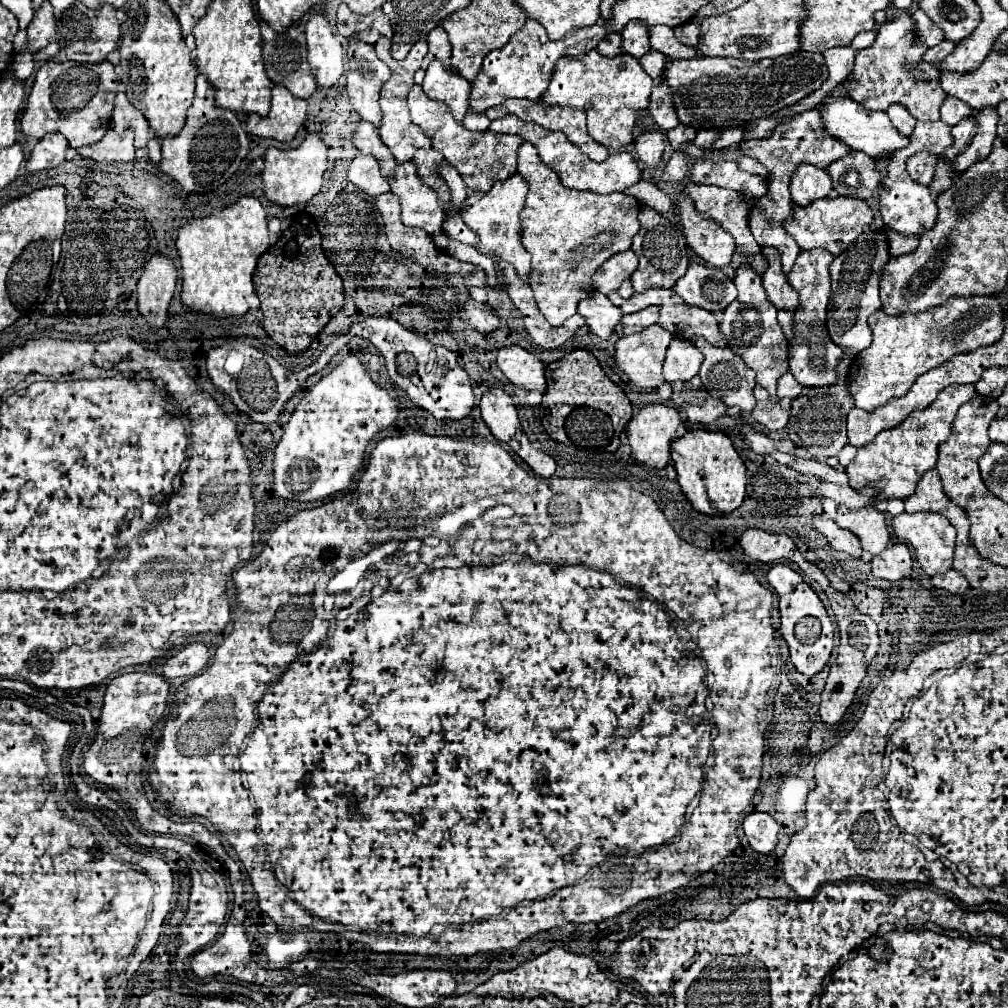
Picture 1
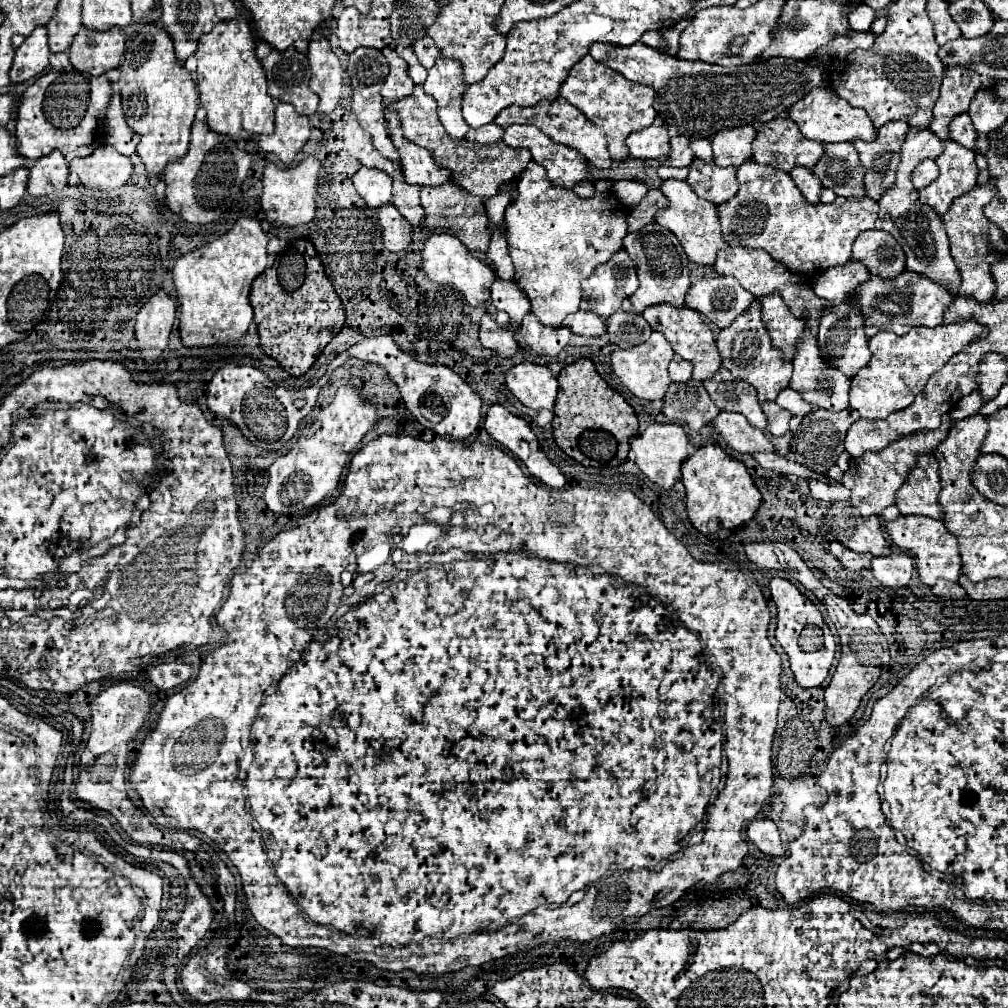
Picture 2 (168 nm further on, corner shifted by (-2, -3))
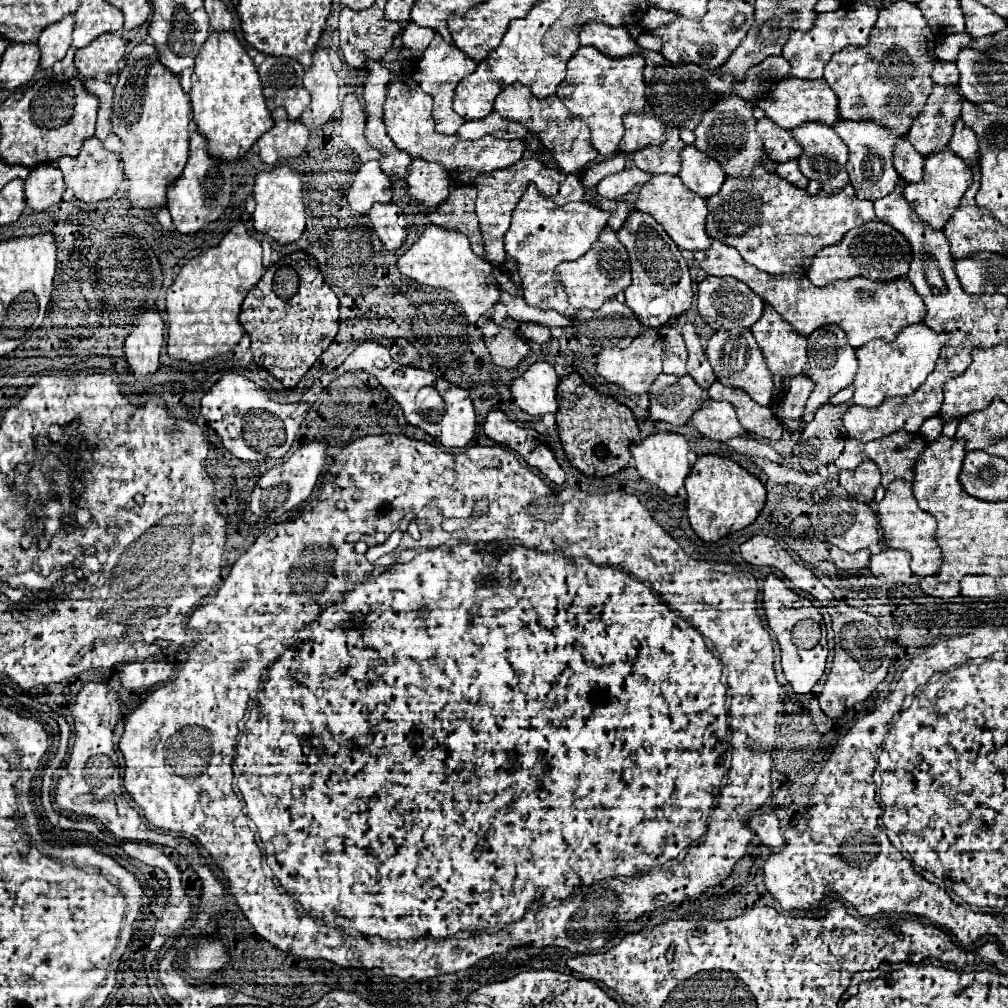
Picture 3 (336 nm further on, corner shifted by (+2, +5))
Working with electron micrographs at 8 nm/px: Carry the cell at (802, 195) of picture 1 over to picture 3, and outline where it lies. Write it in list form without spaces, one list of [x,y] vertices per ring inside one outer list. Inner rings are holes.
[[[797,159],[779,163],[779,165],[777,165],[777,173],[779,173],[783,179],[787,179],[789,183],[793,183],[793,185],[797,185],[797,187],[801,187],[801,189],[805,189],[807,183],[809,183],[809,179],[805,179],[805,175],[799,171]]]

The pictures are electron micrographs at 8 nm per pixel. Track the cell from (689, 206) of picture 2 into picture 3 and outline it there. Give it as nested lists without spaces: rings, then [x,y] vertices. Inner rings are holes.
[[[657,175],[651,181],[647,181],[641,191],[639,197],[635,201],[635,209],[643,211],[651,217],[655,217],[657,223],[663,225],[663,229],[667,231],[667,235],[681,247],[687,251],[707,251],[711,245],[711,237],[707,235],[705,229],[705,219],[707,219],[707,199],[703,199],[701,195],[693,193],[691,189],[687,189],[681,181],[679,175]]]

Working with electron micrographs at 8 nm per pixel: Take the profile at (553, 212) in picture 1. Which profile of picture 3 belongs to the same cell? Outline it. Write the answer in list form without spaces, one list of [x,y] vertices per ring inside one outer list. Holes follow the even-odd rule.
[[[529,185],[521,201],[517,203],[511,219],[511,227],[505,233],[505,251],[517,261],[517,271],[523,283],[523,297],[529,305],[543,311],[553,309],[561,315],[567,315],[571,309],[561,281],[555,279],[555,267],[567,259],[579,259],[585,255],[597,235],[607,227],[611,213],[597,209],[588,202],[570,202],[557,207],[551,197],[545,197],[535,185]]]

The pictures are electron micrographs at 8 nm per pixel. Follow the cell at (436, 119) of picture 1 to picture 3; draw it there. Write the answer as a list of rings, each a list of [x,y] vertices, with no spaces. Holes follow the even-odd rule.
[[[395,77],[387,85],[383,121],[387,127],[387,135],[393,139],[397,149],[407,151],[411,157],[421,157],[425,161],[441,163],[447,169],[449,179],[453,183],[471,185],[475,183],[477,175],[489,175],[495,169],[505,169],[523,157],[525,153],[523,141],[505,141],[497,137],[481,137],[477,141],[465,141],[457,135],[439,135],[435,131],[435,121],[431,117],[431,105],[433,97],[421,93],[421,89],[417,89],[417,85],[413,85],[411,79]]]

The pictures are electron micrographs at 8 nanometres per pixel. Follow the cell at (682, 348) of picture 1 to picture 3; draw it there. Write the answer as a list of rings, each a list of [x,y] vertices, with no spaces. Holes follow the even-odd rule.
[[[667,329],[665,333],[665,357],[663,357],[663,373],[669,375],[685,375],[687,363],[687,347],[677,329]]]

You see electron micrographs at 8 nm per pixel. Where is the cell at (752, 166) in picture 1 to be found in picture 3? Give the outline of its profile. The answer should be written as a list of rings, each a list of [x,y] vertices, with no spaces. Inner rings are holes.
[[[755,165],[749,177],[727,177],[721,191],[707,199],[707,233],[725,245],[733,245],[741,257],[765,273],[807,273],[809,261],[823,247],[837,245],[845,233],[875,219],[873,203],[855,197],[853,185],[829,195],[809,195],[789,185],[777,173]]]

